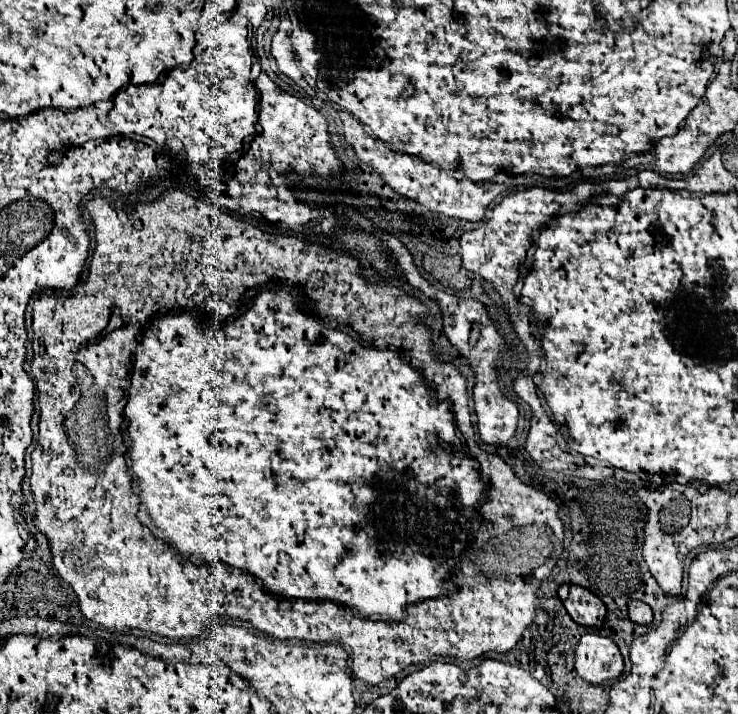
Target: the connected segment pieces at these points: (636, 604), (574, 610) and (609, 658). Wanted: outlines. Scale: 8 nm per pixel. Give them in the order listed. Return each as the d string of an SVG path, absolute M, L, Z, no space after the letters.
M628 601L628 617L638 625L650 625L652 609L644 601Z
M560 585L558 597L568 615L586 627L602 627L606 617L606 605L588 589L580 585Z
M596 633L582 635L576 647L576 671L584 681L592 685L618 679L624 671L618 645L610 637Z

